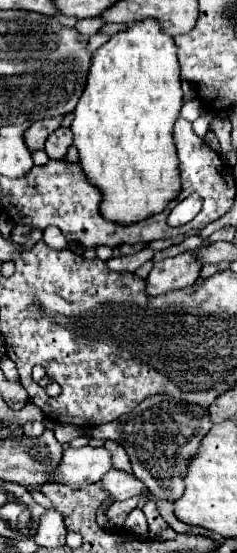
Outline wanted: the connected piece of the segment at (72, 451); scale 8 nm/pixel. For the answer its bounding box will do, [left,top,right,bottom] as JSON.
[54,448,112,488]

